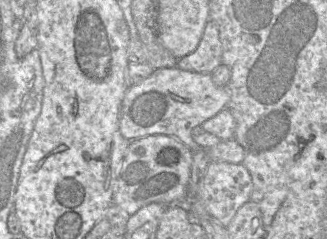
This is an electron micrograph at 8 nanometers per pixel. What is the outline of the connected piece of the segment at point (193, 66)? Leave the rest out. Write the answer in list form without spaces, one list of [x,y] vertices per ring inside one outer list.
[[[208,20],[197,48],[177,61],[176,67],[185,71],[211,74],[222,64],[222,45],[219,30],[213,20]]]

